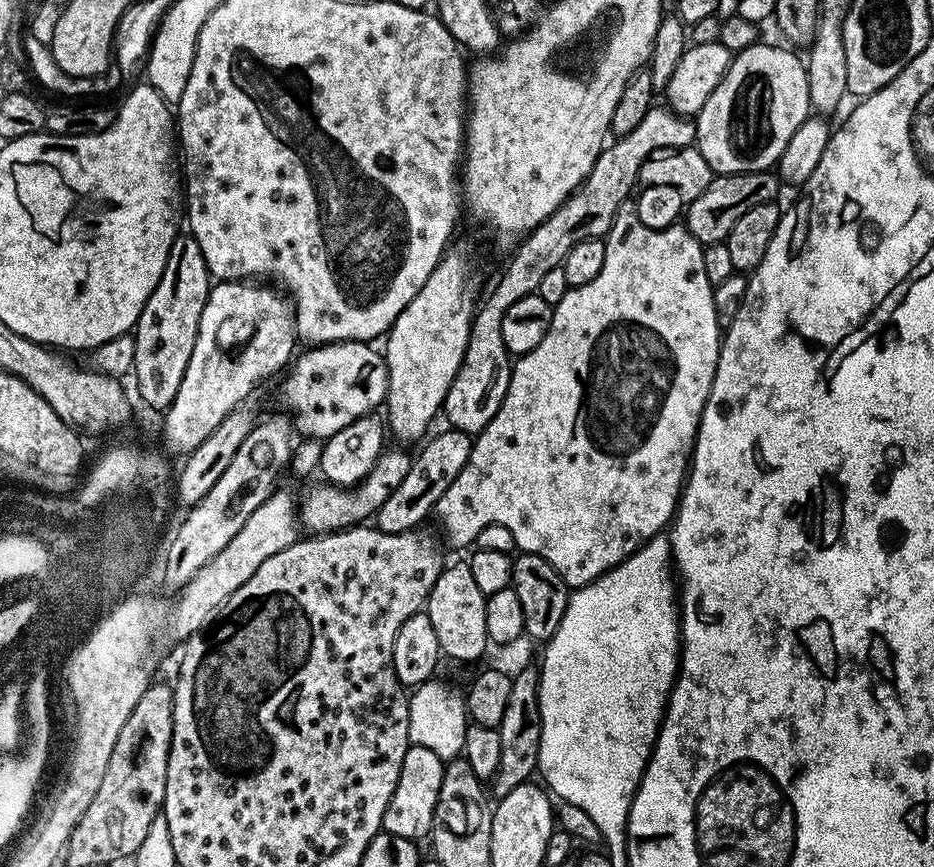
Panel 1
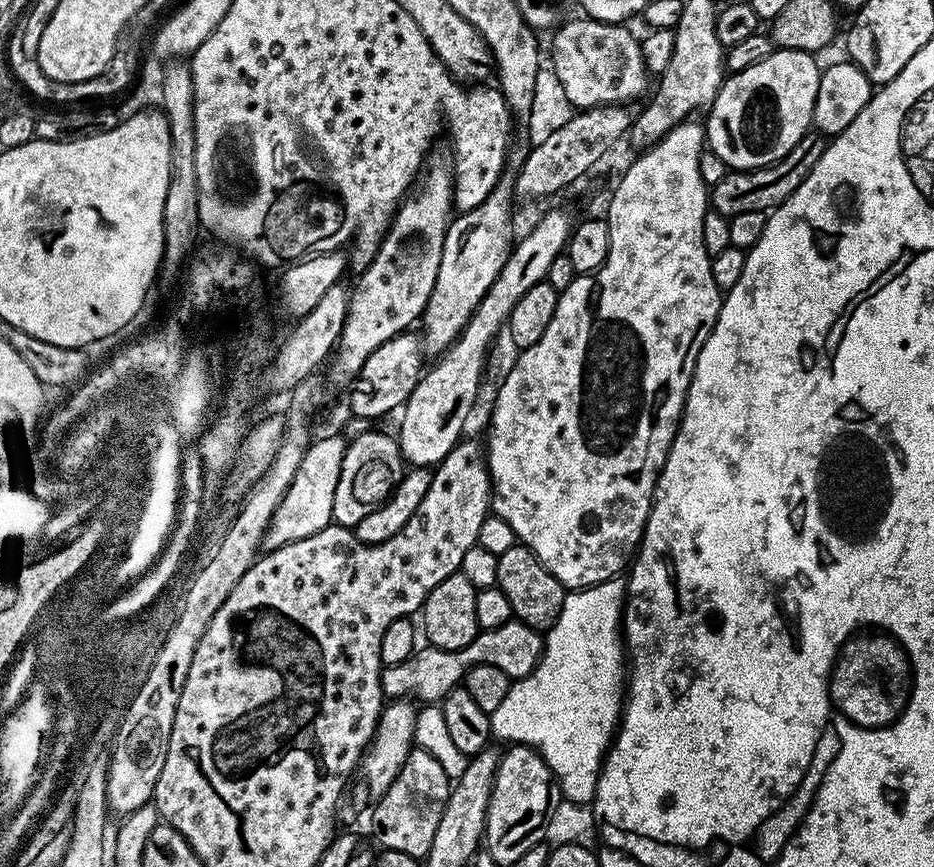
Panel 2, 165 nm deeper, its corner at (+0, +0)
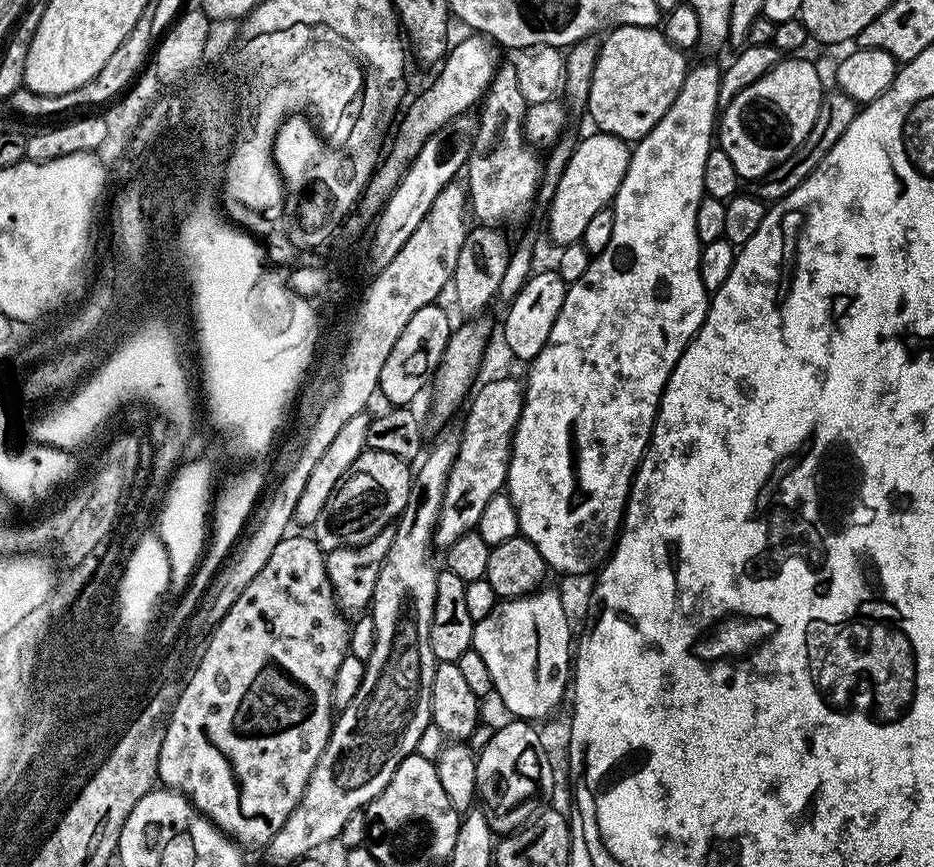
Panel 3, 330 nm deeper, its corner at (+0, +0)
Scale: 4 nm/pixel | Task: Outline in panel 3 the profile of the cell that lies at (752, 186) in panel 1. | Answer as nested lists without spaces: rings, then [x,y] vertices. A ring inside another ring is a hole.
[[[825,91],[821,95],[818,114],[814,117],[814,126],[802,142],[802,146],[798,146],[798,150],[794,150],[794,154],[790,154],[790,158],[783,160],[778,167],[772,168],[766,175],[755,181],[754,194],[760,200],[775,202],[786,198],[795,188],[802,186],[804,179],[823,162],[826,154],[830,154],[830,150],[834,150],[838,138],[842,138],[842,134],[846,134],[850,122],[854,122],[858,111],[856,100],[847,96],[845,92],[831,91]]]

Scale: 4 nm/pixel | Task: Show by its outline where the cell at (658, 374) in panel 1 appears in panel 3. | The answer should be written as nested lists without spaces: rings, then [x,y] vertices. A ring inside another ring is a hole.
[[[693,63],[686,74],[686,82],[682,82],[682,90],[678,98],[674,98],[674,106],[666,110],[666,114],[658,122],[658,126],[650,130],[650,134],[635,141],[628,158],[628,170],[611,205],[614,214],[614,235],[610,237],[610,246],[606,246],[606,250],[602,250],[602,254],[589,263],[586,274],[582,274],[578,282],[568,285],[568,293],[562,302],[562,310],[554,322],[554,330],[550,330],[550,338],[546,338],[546,346],[542,346],[536,359],[531,361],[529,368],[532,369],[529,370],[528,380],[526,379],[524,384],[522,414],[512,435],[512,457],[508,463],[506,494],[514,502],[514,510],[518,514],[519,535],[525,536],[530,542],[534,542],[534,546],[538,546],[538,554],[542,554],[542,558],[553,573],[565,572],[568,576],[580,576],[583,572],[595,573],[612,555],[612,549],[616,546],[616,537],[620,535],[624,523],[624,511],[628,505],[628,492],[632,489],[632,478],[640,467],[640,459],[644,457],[652,437],[660,395],[664,393],[664,387],[678,358],[682,358],[688,343],[695,338],[704,324],[704,317],[708,314],[710,293],[702,286],[700,273],[702,245],[698,238],[698,230],[694,226],[694,218],[698,218],[698,206],[706,195],[702,170],[706,170],[706,158],[714,147],[721,75],[721,65]]]

